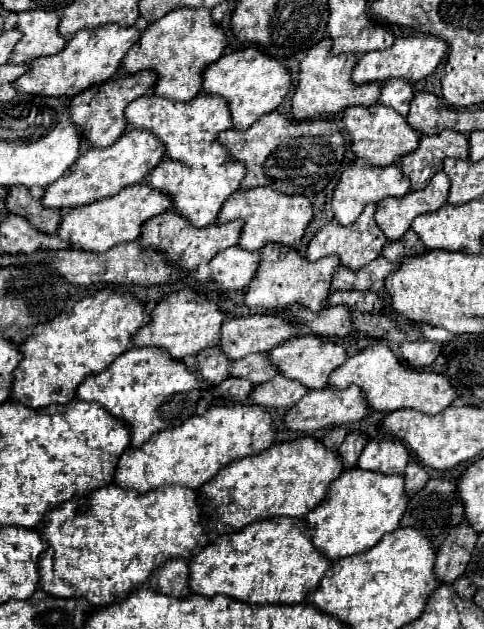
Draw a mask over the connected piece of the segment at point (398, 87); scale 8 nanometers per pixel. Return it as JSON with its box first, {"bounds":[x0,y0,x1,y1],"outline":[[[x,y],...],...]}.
{"bounds":[378,79,414,117],"outline":[[[390,79],[382,87],[382,97],[380,97],[378,103],[392,107],[402,117],[406,117],[412,99],[414,99],[414,89],[412,89],[410,81],[406,81],[406,79]]]}

